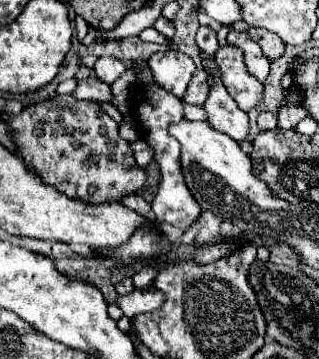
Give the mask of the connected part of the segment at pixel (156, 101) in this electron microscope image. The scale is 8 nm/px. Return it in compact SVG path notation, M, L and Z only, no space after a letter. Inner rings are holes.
M151 82L147 88L139 91L140 94L135 95L134 100L134 104L137 104L136 116L145 127L145 140L153 148L153 160L157 162L159 172L161 172L159 188L153 196L151 208L153 208L155 218L157 218L159 224L167 222L175 228L185 230L201 216L201 206L197 204L193 194L185 186L185 178L183 178L183 172L181 172L181 144L173 136L169 136L169 132L167 132L167 128L171 124L183 120L183 102L181 102L181 98L173 96L171 92L167 92L165 88L161 88L155 82Z

